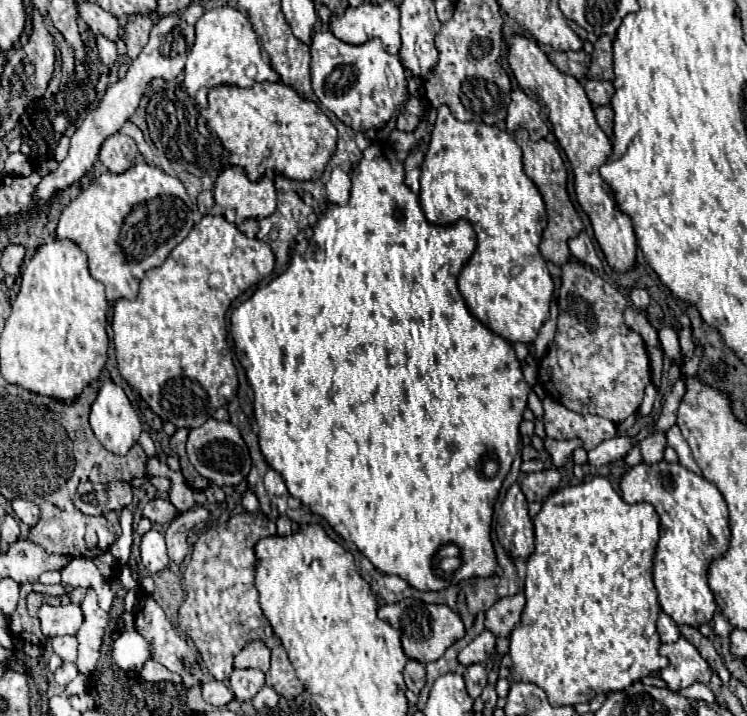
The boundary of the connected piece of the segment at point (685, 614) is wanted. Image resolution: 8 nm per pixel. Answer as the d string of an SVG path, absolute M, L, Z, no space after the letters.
M659 461L655 465L639 463L621 479L621 497L627 503L647 501L661 519L661 539L655 553L653 579L661 609L677 625L701 627L717 611L717 603L707 583L709 565L729 549L729 513L719 489L705 477L699 477L679 463Z

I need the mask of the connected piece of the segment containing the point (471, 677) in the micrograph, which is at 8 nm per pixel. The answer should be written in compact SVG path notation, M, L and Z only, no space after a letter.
M479 663L469 665L469 667L465 669L463 677L465 677L467 693L469 693L473 699L475 699L475 697L479 697L479 695L481 695L481 691L483 691L483 687L487 685L487 671L485 671L485 667L483 667L483 665L479 665Z

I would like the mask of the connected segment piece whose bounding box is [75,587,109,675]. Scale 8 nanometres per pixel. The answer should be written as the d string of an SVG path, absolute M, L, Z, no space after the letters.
M89 587L85 593L85 599L81 603L83 611L83 625L77 631L77 641L79 641L79 657L77 657L77 669L85 675L89 675L95 669L95 663L99 659L99 647L101 647L101 637L105 631L105 625L109 621L109 615L97 605L95 591Z

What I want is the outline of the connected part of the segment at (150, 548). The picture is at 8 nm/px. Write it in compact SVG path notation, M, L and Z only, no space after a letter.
M155 529L147 531L141 539L141 563L149 573L159 573L167 567L169 557L165 549L165 537Z

